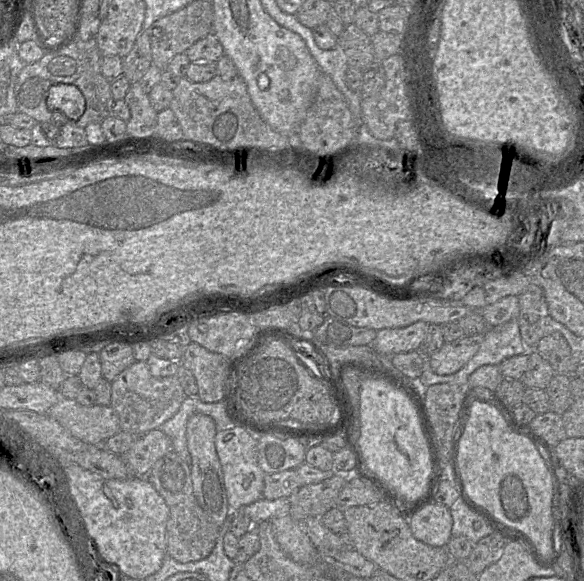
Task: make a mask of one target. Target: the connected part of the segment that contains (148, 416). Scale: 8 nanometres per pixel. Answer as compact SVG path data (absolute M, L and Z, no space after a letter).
M135 361L111 382L111 404L119 418L122 431L143 435L158 429L180 409L186 398L176 376L154 377L146 361Z

